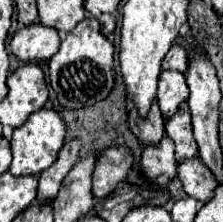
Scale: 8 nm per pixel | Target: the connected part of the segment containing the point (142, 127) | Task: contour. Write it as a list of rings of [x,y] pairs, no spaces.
[[[158,102],[152,104],[146,116],[140,116],[134,106],[128,112],[128,126],[142,144],[158,144],[158,140],[162,140],[164,136],[164,118],[158,108]]]

